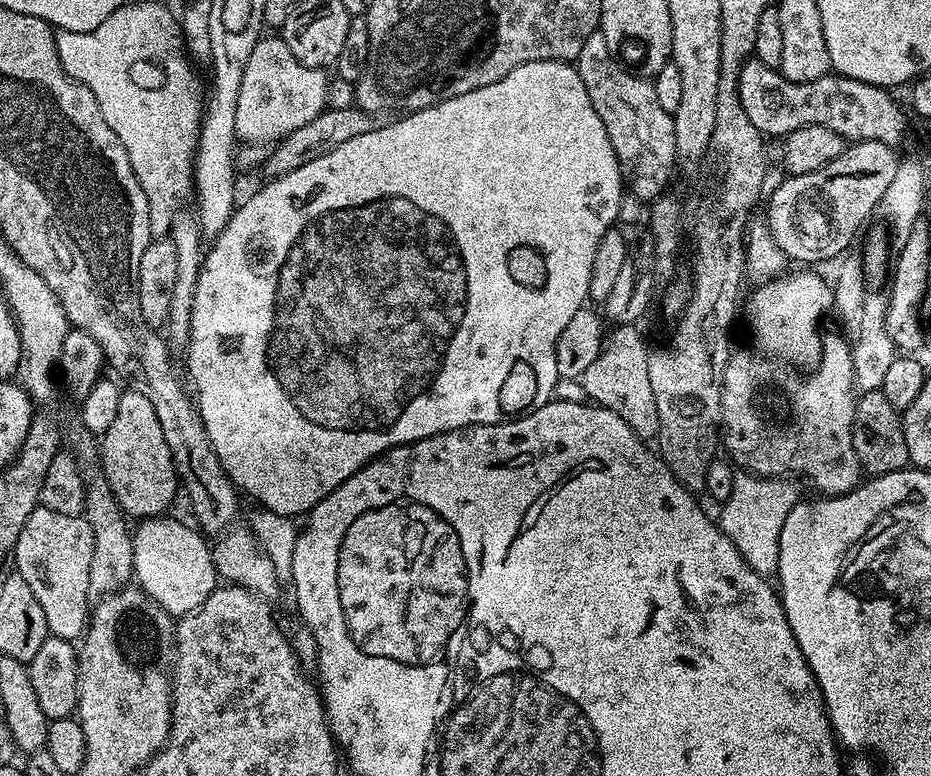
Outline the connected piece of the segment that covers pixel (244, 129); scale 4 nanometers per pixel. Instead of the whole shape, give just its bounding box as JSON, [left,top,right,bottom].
[234,35,329,144]

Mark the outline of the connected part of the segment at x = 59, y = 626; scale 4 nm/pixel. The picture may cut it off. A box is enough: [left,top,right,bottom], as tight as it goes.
[14,506,94,642]

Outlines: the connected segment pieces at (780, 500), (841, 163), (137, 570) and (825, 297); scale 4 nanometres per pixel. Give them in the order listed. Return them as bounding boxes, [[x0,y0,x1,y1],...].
[[718,474,798,577],[766,142,900,266],[132,514,218,618],[748,270,834,370]]

